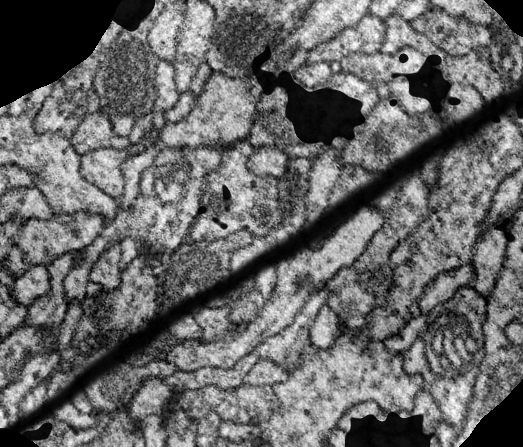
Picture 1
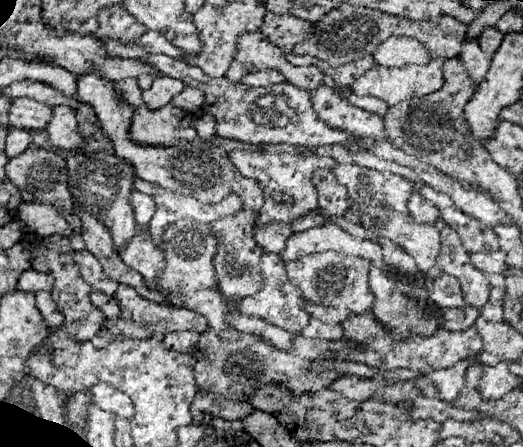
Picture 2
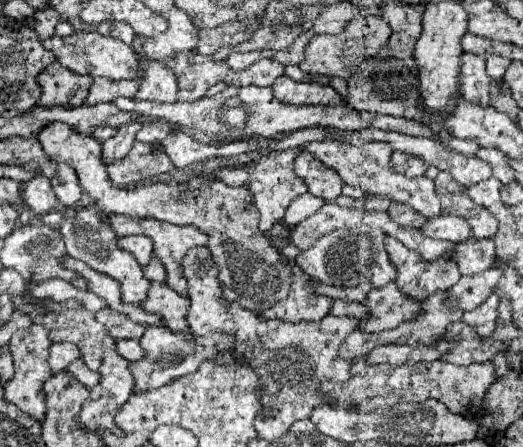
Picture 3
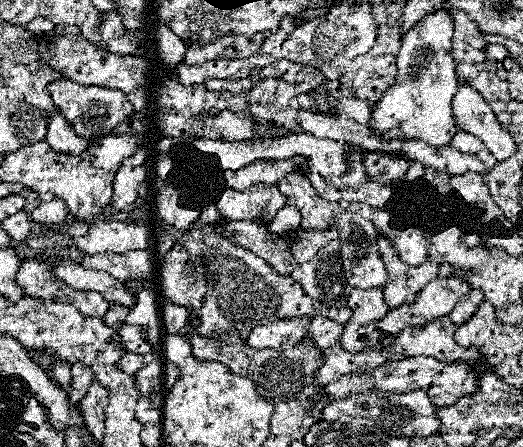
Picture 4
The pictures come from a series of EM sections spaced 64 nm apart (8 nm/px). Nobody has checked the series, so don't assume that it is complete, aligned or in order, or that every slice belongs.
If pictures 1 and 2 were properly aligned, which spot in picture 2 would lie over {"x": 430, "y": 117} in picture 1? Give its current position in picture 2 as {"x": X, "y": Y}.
{"x": 441, "y": 313}

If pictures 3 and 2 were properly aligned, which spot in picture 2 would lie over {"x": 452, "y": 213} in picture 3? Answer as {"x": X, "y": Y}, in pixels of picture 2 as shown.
{"x": 446, "y": 274}

